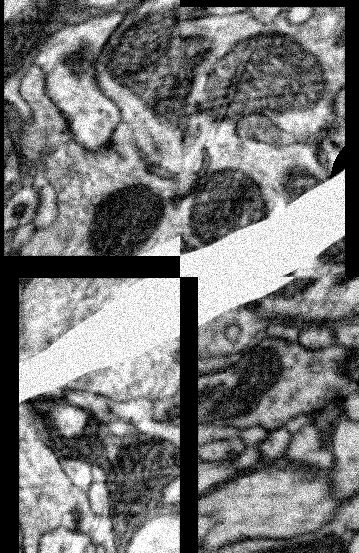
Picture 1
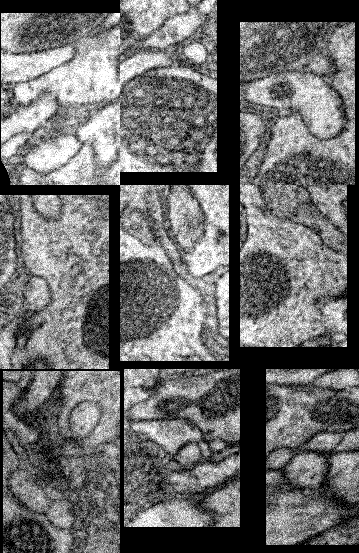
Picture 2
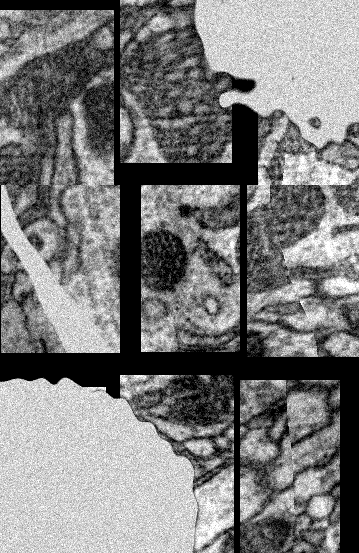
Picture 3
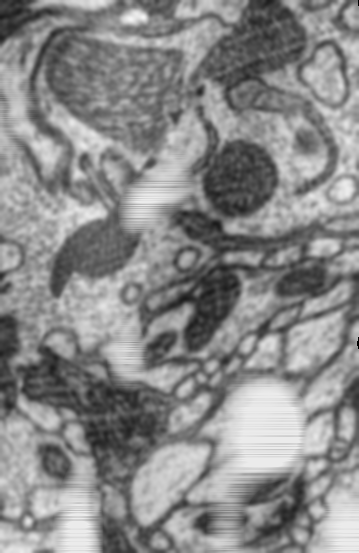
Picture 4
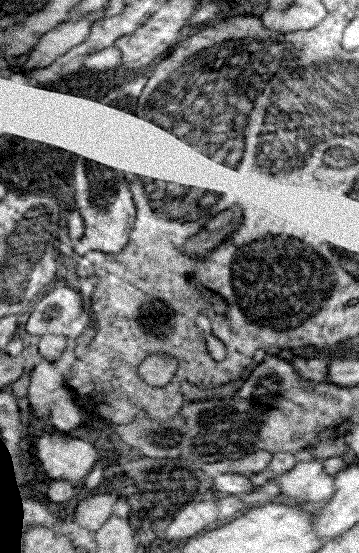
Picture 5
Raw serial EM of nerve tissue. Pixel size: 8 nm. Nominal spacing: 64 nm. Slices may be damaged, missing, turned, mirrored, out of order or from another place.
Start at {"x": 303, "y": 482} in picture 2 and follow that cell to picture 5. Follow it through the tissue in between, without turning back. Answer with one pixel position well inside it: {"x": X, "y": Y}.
{"x": 309, "y": 484}

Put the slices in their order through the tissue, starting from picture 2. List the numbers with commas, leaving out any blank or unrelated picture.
2, 4, 1, 3, 5

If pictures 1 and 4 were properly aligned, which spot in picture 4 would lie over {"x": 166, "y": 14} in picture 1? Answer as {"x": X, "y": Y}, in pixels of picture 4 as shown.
{"x": 121, "y": 54}

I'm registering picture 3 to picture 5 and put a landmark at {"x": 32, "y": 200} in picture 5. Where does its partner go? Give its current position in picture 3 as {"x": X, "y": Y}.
{"x": 17, "y": 134}

